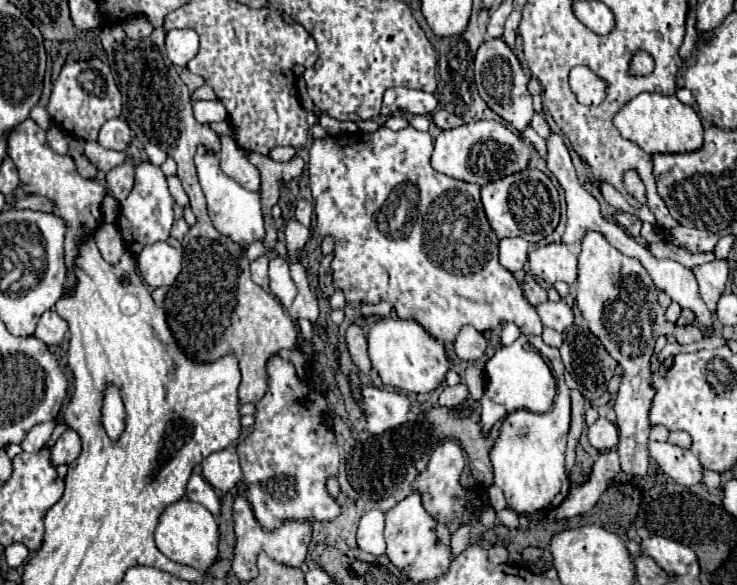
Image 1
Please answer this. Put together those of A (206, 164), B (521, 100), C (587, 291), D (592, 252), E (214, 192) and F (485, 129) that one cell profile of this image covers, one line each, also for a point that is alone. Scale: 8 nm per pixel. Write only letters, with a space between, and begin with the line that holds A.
A E
B
C D
F

